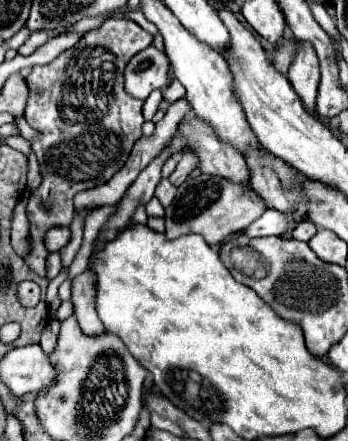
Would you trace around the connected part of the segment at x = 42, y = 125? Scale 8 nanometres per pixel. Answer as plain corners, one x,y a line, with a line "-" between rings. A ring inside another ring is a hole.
105,19
55,61
35,65
25,79
29,87
25,119
41,133
31,145
43,173
43,183
31,193
27,205
31,249
25,255
25,263
39,277
45,277
45,259
49,255
43,245
45,231
55,225
69,225
73,197
111,179
125,165
133,143
143,135
143,101
135,101
123,91
123,69
135,53
151,43
153,37
135,21

